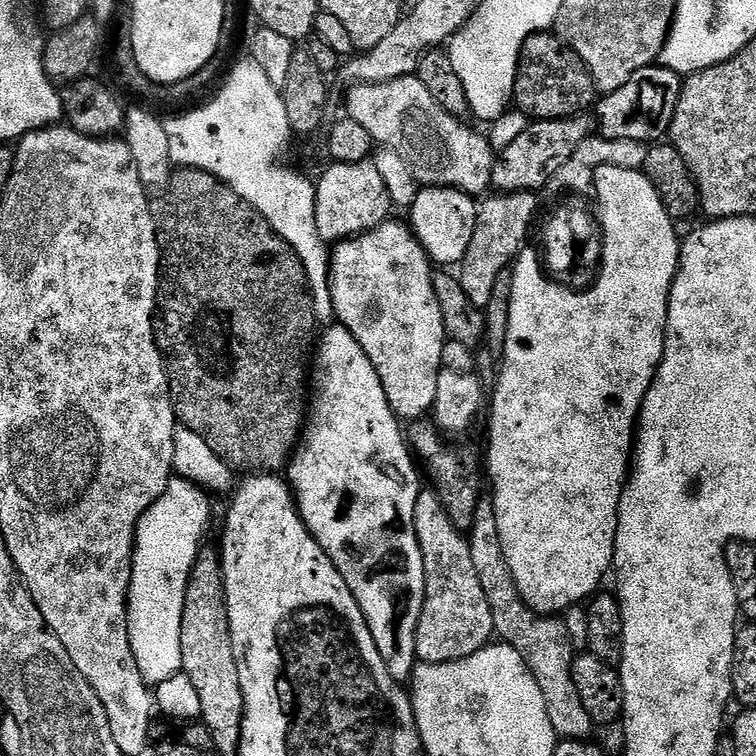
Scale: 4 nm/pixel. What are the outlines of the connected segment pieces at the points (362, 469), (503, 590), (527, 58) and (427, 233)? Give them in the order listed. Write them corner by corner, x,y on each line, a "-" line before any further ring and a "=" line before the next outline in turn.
336,322
324,332
324,341
317,343
314,348
314,371
310,376
310,392
316,396
316,405
309,407
306,412
307,427
303,429
302,439
299,441
298,447
295,449
294,455
290,460
290,469
292,468
292,476
290,475
290,487
296,497
296,506
300,509
300,516
307,524
310,534
318,542
318,546
322,546
326,550
326,554
330,558
330,562
334,562
334,566
342,574
342,578
347,580
350,590
356,596
358,606
364,612
366,622
372,628
374,634
374,642
378,646
378,650
382,654
382,662
388,664
390,674
401,682
411,681
412,669
414,667
414,637
418,630
418,622
420,621
420,606
424,603
424,587
426,586
426,574
424,566
420,559
420,547
418,546
418,538
416,533
412,531
412,507
414,502
418,502
422,485
416,476
412,476
412,460
414,464
414,456
411,451
406,450
406,436
403,431
396,429
398,418
390,411
388,407
388,399
386,398
386,390
380,388
380,379
378,374
372,370
370,358
364,356
362,346
358,346
358,342
354,338
354,334
350,334
345,330
343,324
=
481,503
476,512
470,529
470,558
474,558
478,582
482,582
482,590
486,590
486,602
490,602
490,610
494,614
495,635
503,643
518,650
518,654
522,654
526,666
538,682
538,690
542,690
542,698
546,698
546,714
557,737
566,740
589,739
593,735
594,721
586,706
582,706
578,690
574,690
572,636
568,633
567,626
560,621
563,619
559,615
535,612
520,595
510,574
506,554
502,554
502,542
491,503
=
551,31
536,32
526,42
520,51
520,61
516,71
516,91
514,93
514,104
519,111
532,120
567,120
573,116
587,113
595,105
598,99
596,83
590,74
590,70
574,54
566,42
562,42
560,37
=
421,187
410,209
410,227
433,265
459,265
470,246
470,238
474,238
477,207
477,201
471,195
456,188

